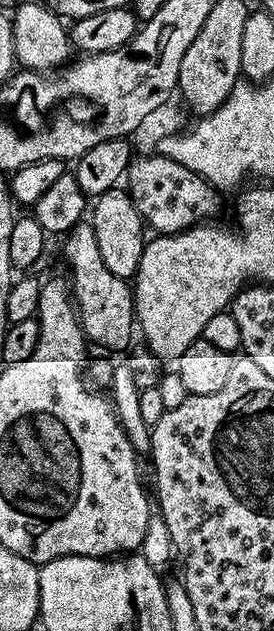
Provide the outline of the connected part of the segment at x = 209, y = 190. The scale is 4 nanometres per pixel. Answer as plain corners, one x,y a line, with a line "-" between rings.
163,154
137,155
128,166
126,188
145,225
153,233
162,236
172,236
175,232
195,228
201,222
211,221
208,219
220,212
221,193
214,185
206,178
194,174
194,170

